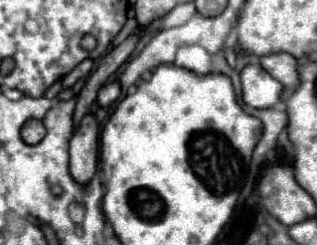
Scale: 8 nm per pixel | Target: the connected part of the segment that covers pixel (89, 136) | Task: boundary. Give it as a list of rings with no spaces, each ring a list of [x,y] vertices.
[[[86,114],[70,140],[70,174],[76,182],[86,184],[98,166],[98,122],[94,114]]]

